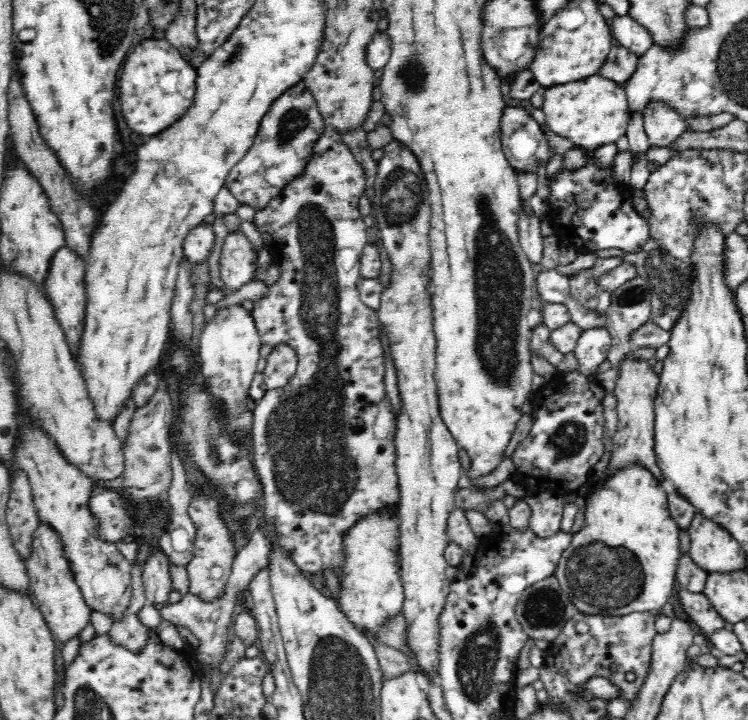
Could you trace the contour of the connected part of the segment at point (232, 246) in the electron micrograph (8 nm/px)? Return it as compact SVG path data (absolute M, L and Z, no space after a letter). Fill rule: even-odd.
M242 231L228 233L218 260L218 278L228 290L238 290L251 280L256 258L256 249Z

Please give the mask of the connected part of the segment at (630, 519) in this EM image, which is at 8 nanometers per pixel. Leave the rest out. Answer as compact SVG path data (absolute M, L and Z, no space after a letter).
M638 466L628 467L624 468L623 471L616 472L616 474L612 476L612 479L604 484L603 488L598 488L598 490L594 491L590 490L585 499L586 511L584 512L584 516L586 516L586 525L573 534L570 546L568 550L564 552L564 556L562 556L562 560L566 560L564 574L572 589L570 593L572 602L578 607L578 610L582 612L600 613L602 616L620 616L630 614L631 612L654 612L657 614L664 604L670 600L672 592L676 590L676 568L678 568L678 560L680 560L680 556L682 556L680 540L678 539L680 528L670 513L667 504L667 494L664 489L662 489L662 485L654 478L654 475L649 470Z

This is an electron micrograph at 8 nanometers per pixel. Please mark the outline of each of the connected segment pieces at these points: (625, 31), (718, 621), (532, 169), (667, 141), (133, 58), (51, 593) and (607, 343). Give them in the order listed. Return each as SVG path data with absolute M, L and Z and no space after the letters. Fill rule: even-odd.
M616 15L610 22L611 32L619 46L626 47L640 58L653 46L652 37L630 16Z
M680 588L678 596L680 604L690 620L697 624L706 635L709 636L732 625L714 609L710 599L704 596L704 593L692 593L686 588Z
M507 106L501 122L501 148L509 165L520 174L538 174L550 162L550 140L522 106Z
M664 103L648 104L642 117L643 129L652 147L671 148L672 142L687 130L686 121Z
M144 40L126 58L120 92L124 118L130 128L138 134L154 136L178 122L192 106L196 94L196 70L186 64L182 53L170 41Z
M40 521L31 532L29 555L25 559L32 598L36 606L44 615L52 636L65 644L88 625L92 608L84 599L80 585L76 583L75 573L71 569L71 561L67 557L67 549L64 548L62 535L46 521Z
M596 327L582 331L573 350L576 356L576 371L584 377L598 375L600 364L608 358L611 348L611 336L605 327Z

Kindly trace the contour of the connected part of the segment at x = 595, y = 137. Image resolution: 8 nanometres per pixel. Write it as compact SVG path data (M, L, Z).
M600 74L560 84L556 88L546 88L541 110L545 114L548 130L568 138L584 152L591 152L605 144L615 144L621 136L626 135L631 116L622 86L612 80L604 80Z

